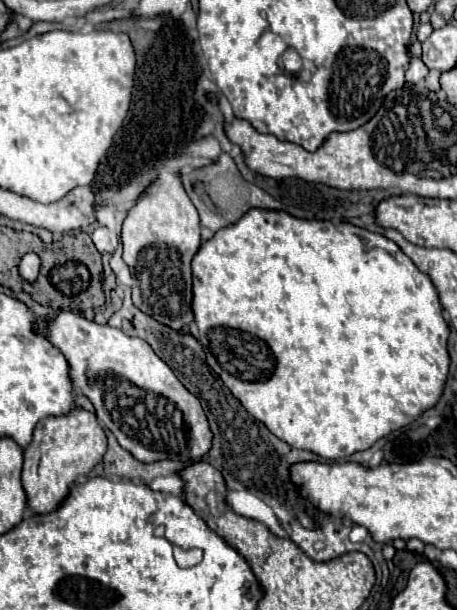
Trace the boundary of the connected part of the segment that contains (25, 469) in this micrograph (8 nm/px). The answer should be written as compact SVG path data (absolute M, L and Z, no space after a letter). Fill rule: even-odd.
M72 410L66 416L50 416L40 420L32 442L24 448L22 466L22 486L26 492L26 504L32 514L50 514L62 506L76 478L90 474L90 470L102 460L104 452L106 436L92 412Z

